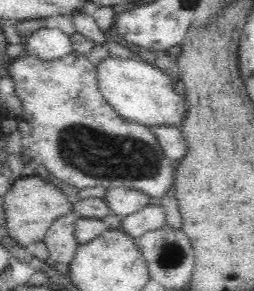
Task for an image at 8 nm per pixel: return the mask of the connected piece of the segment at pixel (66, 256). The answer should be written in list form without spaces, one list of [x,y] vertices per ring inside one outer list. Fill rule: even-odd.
[[[70,212],[53,220],[43,238],[49,251],[48,262],[69,264],[74,258],[79,245],[74,236],[77,217],[74,212]]]

